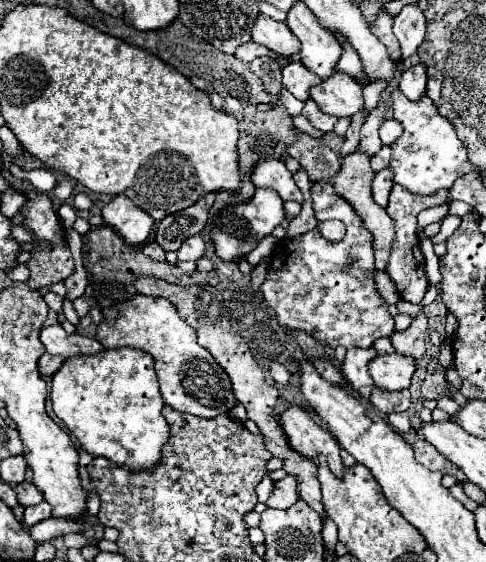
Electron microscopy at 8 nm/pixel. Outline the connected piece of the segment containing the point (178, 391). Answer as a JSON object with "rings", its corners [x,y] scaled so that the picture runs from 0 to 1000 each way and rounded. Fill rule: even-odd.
{"rings":[[[284,523],[255,541],[214,548],[193,601],[222,623],[267,616],[305,626],[321,644],[329,701],[337,715],[366,733],[440,744],[457,733],[473,733],[486,719],[469,665],[444,648],[436,630],[403,609],[403,591],[370,569],[362,548],[354,548],[346,534]]]}

